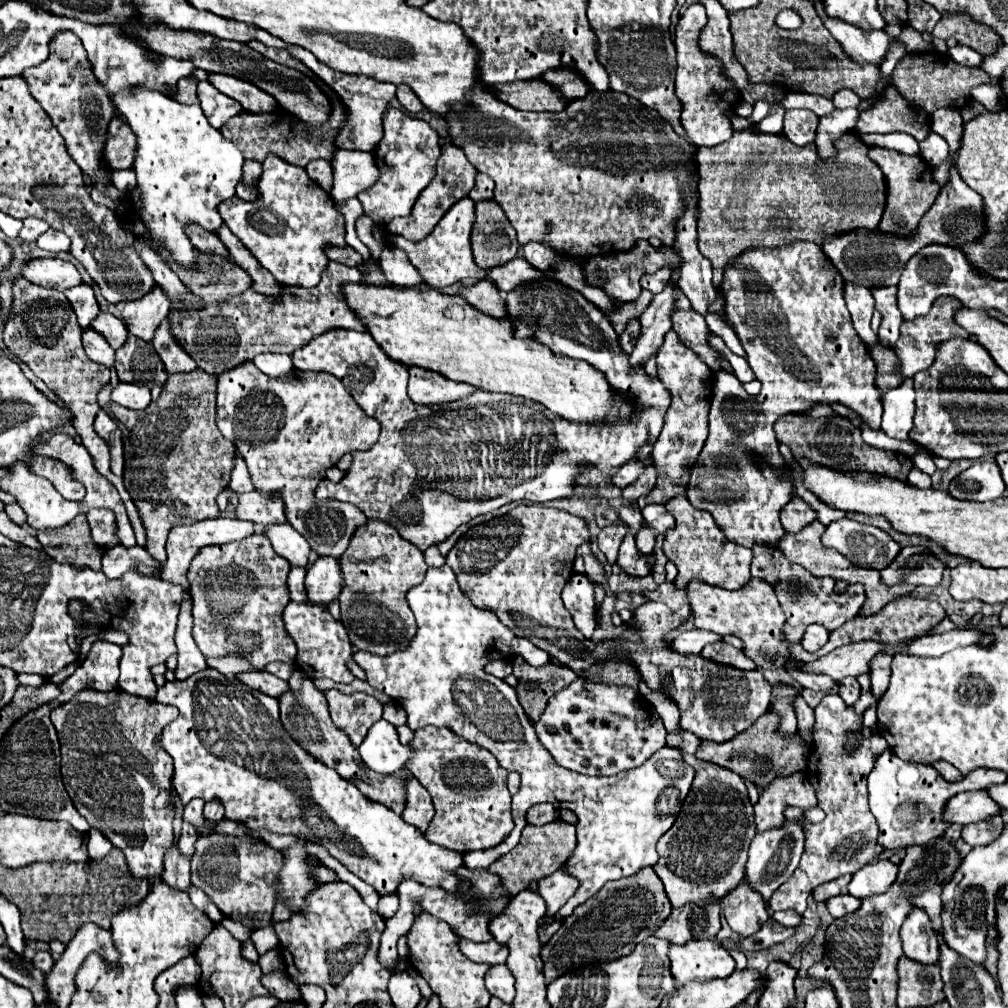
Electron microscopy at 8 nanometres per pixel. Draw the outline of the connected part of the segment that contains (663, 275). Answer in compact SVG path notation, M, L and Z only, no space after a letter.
M664 266L664 268L660 268L656 274L652 274L652 276L644 276L644 278L642 278L642 288L650 290L652 294L662 292L664 286L670 282L670 276L672 276L672 270L670 270L668 266Z

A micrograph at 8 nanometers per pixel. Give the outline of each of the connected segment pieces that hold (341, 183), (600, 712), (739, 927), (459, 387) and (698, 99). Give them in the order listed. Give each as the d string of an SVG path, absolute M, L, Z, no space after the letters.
M336 150L330 166L334 172L334 190L330 194L334 202L344 202L378 180L378 168L370 152Z
M576 678L548 700L534 730L556 764L586 776L614 776L638 768L656 750L666 746L664 724L660 724L660 716L652 712L652 706L638 690L586 678Z
M738 884L728 896L722 898L722 912L728 926L738 936L752 936L770 918L768 908L760 894L752 892L748 884Z
M410 368L410 380L408 380L408 396L414 404L442 404L458 400L460 396L476 392L474 386L446 380L444 376L436 372L428 372L422 368Z
M692 4L686 8L684 16L676 26L676 94L682 102L682 126L696 146L716 146L732 136L732 124L726 118L726 110L732 110L740 94L734 82L722 76L722 62L718 58L704 56L698 48L698 34L706 24L706 10L702 4Z

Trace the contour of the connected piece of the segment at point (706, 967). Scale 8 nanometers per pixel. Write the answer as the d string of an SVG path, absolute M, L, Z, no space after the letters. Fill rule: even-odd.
M690 940L686 946L670 946L672 976L678 986L692 980L728 978L736 964L716 940Z

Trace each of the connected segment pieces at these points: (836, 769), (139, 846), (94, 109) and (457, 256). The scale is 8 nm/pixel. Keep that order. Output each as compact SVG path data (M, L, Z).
M864 674L858 678L860 686L862 686L862 696L860 700L848 708L839 696L828 694L814 710L816 712L816 724L814 724L814 748L810 754L810 764L808 764L808 772L806 778L810 780L810 784L814 786L816 798L818 798L818 806L826 812L826 818L818 824L804 824L804 852L802 852L802 860L800 866L796 868L796 872L792 874L792 878L788 882L784 882L784 886L780 886L772 898L770 898L770 910L790 910L794 908L798 914L802 914L806 910L806 900L812 894L812 890L824 882L836 880L844 874L854 874L860 868L864 868L866 864L874 862L878 858L878 854L882 852L882 846L878 846L878 824L876 818L872 816L870 808L868 808L868 790L866 790L866 776L872 770L872 764L876 762L876 756L880 752L884 752L886 740L884 738L866 738L862 734L862 712L874 702L874 696L870 694L870 676Z
M82 690L68 704L52 710L50 720L58 732L62 746L62 780L76 810L98 828L116 848L124 850L128 868L136 878L154 878L162 874L162 862L166 850L172 846L172 758L156 744L162 728L176 720L178 710L174 706L158 704L156 700L144 700L128 692L96 692Z
M60 34L50 42L50 56L36 68L28 68L24 74L30 94L40 102L46 114L52 118L54 126L66 140L66 148L74 162L84 174L96 178L96 188L106 190L108 172L100 160L100 150L104 148L108 124L112 120L112 102L102 84L90 74L90 64L82 42L74 34Z
M462 198L442 216L442 220L436 224L432 234L426 236L424 240L410 244L402 236L394 236L394 234L386 234L386 240L390 244L396 244L402 250L406 250L410 262L420 272L424 284L428 284L432 288L444 288L444 286L462 282L464 278L472 278L472 280L486 278L486 272L482 268L478 268L472 258L472 246L470 246L472 224L474 224L474 202L470 198Z

